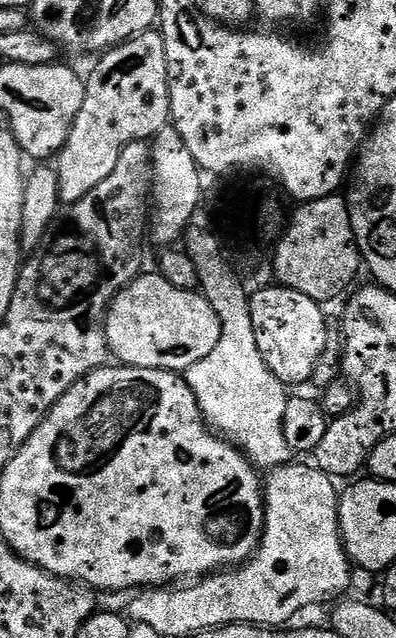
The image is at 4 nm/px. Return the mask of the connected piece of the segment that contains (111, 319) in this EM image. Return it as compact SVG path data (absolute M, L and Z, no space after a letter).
M141 274L116 293L104 318L108 351L130 368L187 373L194 362L202 362L220 337L220 316L199 291L178 290L159 274Z

